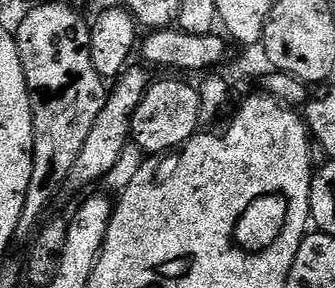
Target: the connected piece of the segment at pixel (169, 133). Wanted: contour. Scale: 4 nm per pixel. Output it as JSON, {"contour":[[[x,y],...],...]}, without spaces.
{"contour":[[[164,76],[161,82],[153,81],[132,114],[130,138],[148,156],[163,156],[175,151],[192,139],[201,129],[200,92],[188,82],[175,82],[175,77]]]}

